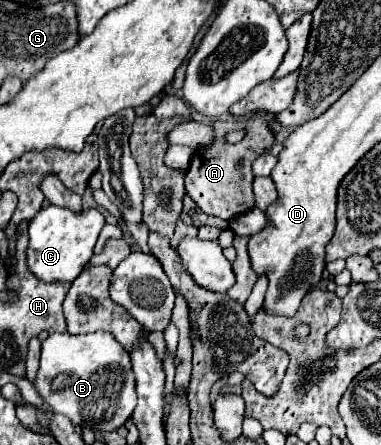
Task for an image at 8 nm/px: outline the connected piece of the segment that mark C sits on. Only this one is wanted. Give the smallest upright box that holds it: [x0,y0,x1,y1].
[28,205,106,281]

